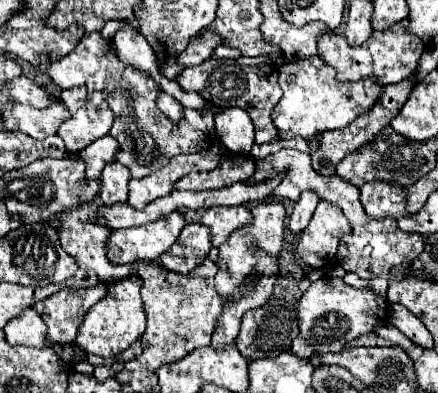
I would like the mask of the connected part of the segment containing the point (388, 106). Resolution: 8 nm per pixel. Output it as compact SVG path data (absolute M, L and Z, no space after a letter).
M413 74L405 80L405 82L399 82L399 84L389 84L385 86L385 94L381 94L381 102L377 102L377 106L373 106L373 110L369 110L369 114L363 114L361 118L357 118L357 122L351 122L349 126L345 126L345 130L327 130L327 132L321 132L319 134L319 142L317 142L317 148L311 148L311 144L303 138L289 138L289 140L277 140L277 142L257 144L254 143L250 156L254 160L263 159L267 155L272 154L277 146L277 150L281 148L294 148L300 149L301 152L307 152L313 160L313 170L323 174L323 176L331 176L335 166L341 162L341 158L357 148L361 148L361 144L369 142L383 126L387 126L395 116L397 112L401 110L401 106L405 104L405 100L409 98L409 92L411 92L411 86L413 86Z

